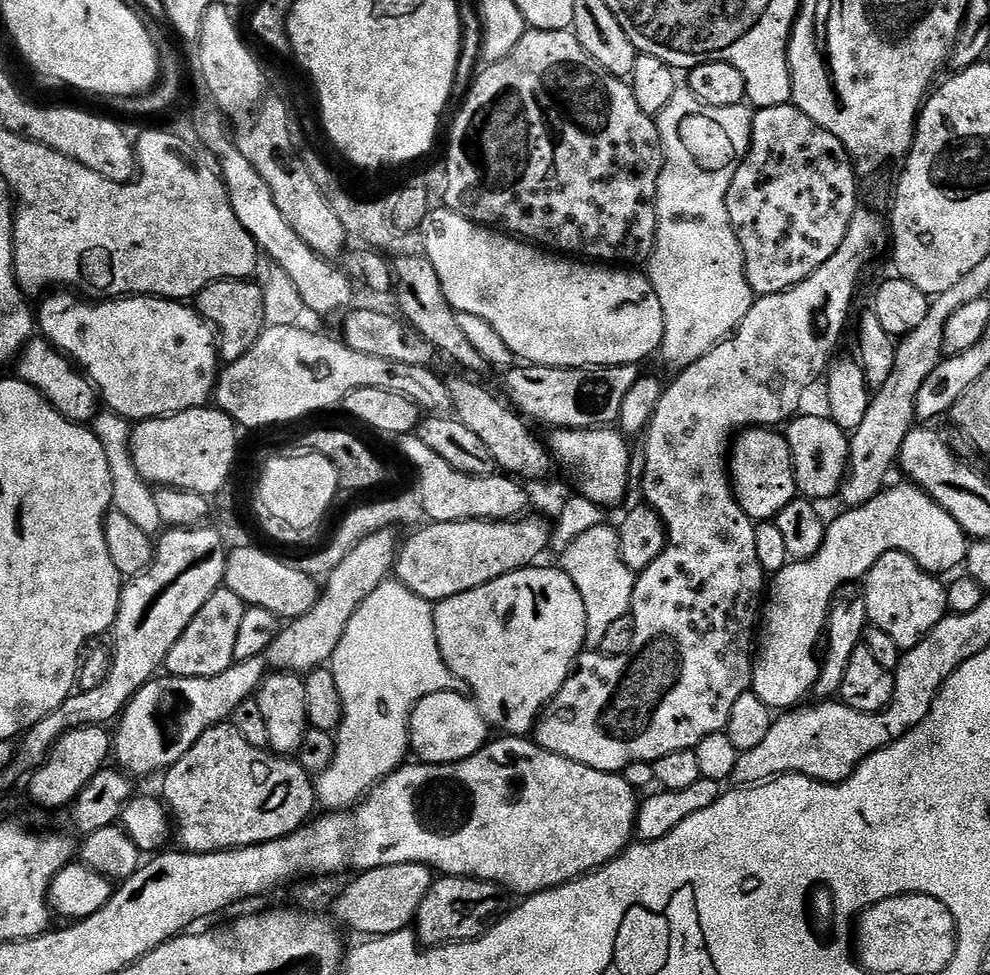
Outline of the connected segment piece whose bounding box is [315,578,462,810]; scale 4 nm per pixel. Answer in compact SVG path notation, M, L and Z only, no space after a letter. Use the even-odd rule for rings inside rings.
M389 578L377 586L374 594L358 606L354 618L350 618L346 634L342 634L342 642L338 642L338 650L334 650L330 661L334 682L338 682L344 717L334 733L334 762L330 762L330 766L319 773L315 781L319 803L323 807L325 804L325 809L347 810L356 807L381 780L409 759L408 727L416 703L436 692L461 691L462 681L446 666L438 650L432 609L429 601L411 592L399 580Z

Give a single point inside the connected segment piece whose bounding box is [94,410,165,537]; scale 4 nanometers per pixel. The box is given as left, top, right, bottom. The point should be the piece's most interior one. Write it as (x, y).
(131, 496)

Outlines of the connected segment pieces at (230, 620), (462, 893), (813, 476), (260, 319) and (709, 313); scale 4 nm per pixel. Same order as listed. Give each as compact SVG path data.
M226 586L219 588L210 598L206 598L206 606L194 614L190 626L182 630L182 638L174 642L170 654L164 660L167 675L182 678L214 678L232 664L237 663L234 658L234 645L238 643L238 629L242 627L242 614L246 605L234 590Z
M441 875L432 889L422 898L414 921L417 940L424 946L458 944L465 940L477 940L488 933L509 911L509 893L501 884L489 880L474 880L471 876Z
M800 414L787 425L786 435L792 469L796 475L796 487L801 497L813 502L828 500L840 491L841 484L846 479L848 470L849 437L827 415L804 416Z
M219 280L206 286L195 297L195 307L213 329L220 331L218 336L218 355L221 361L231 362L242 358L254 342L264 333L264 290L252 280Z
M687 86L677 87L674 98L670 98L666 110L662 110L658 117L660 141L664 147L664 165L658 178L658 194L656 195L656 250L647 261L646 275L652 281L654 290L658 294L658 302L662 302L662 314L664 315L662 356L668 359L669 366L676 368L675 370L688 368L694 362L698 362L698 358L705 356L714 346L727 340L752 308L754 293L752 287L748 285L748 279L744 273L744 253L740 250L736 231L730 222L730 214L726 210L726 194L730 190L730 182L734 182L734 174L738 170L738 166L748 153L748 147L752 145L753 123L754 112L747 103L738 106L710 106L698 99Z

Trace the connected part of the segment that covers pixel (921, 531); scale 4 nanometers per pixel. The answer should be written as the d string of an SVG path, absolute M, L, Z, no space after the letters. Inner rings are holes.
M903 482L904 484L896 484L893 486L885 487L883 492L878 493L874 498L870 498L870 502L866 502L857 508L848 508L844 513L837 518L836 521L831 521L826 530L826 538L822 542L820 552L814 554L814 558L809 560L797 560L789 562L781 572L775 573L771 577L770 583L766 588L766 599L762 604L762 619L758 624L758 647L754 652L754 667L752 670L752 687L751 691L756 693L758 698L762 698L762 702L766 702L766 706L773 710L791 710L801 703L800 700L807 692L811 693L816 686L816 679L820 676L821 661L818 659L818 648L816 652L816 643L821 643L822 633L825 631L828 623L828 609L831 608L834 597L841 591L839 590L843 584L848 584L851 580L856 582L863 581L864 577L874 566L874 562L878 562L878 558L882 558L882 554L887 552L905 552L910 558L914 558L918 562L920 568L925 568L927 572L933 574L945 574L944 572L955 573L961 567L968 553L968 544L962 526L958 526L958 522L952 517L949 512L942 510L942 506L938 506L938 502L934 502L934 498L930 498L930 494L926 494L919 488L917 484L911 482Z

